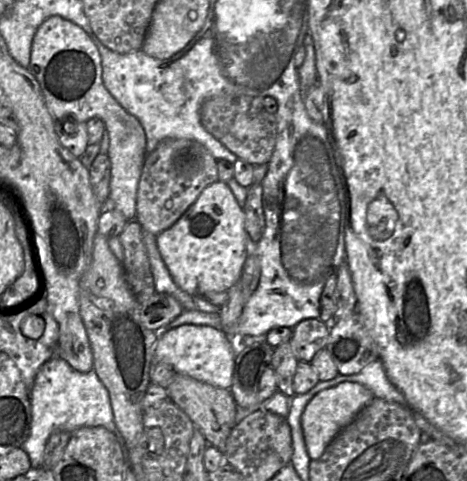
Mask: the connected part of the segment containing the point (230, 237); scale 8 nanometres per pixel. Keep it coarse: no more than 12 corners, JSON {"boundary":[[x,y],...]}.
{"boundary":[[216,181],[157,246],[191,296],[228,291],[248,258],[245,214]]}

